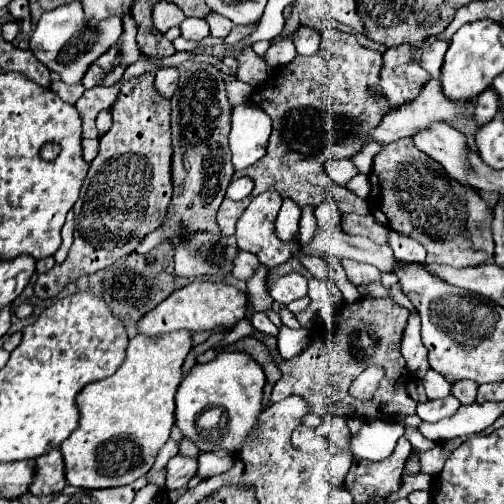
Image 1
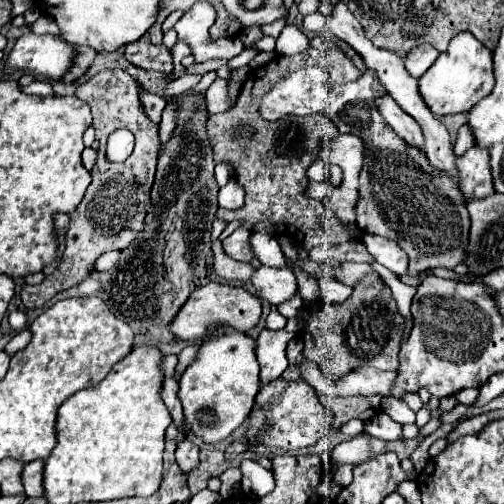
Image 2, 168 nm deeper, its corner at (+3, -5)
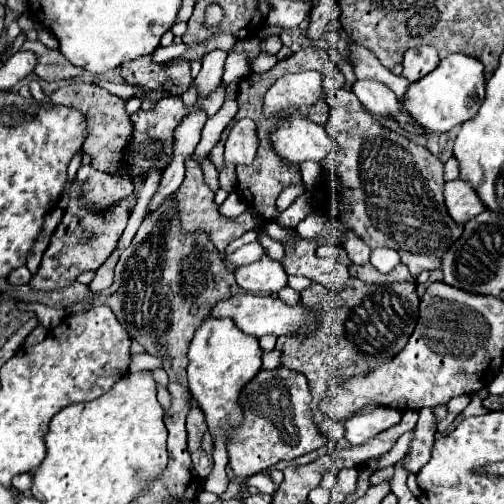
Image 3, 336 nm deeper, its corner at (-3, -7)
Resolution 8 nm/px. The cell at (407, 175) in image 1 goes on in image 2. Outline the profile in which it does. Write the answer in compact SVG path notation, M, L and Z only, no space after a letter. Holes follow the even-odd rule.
M366 69L362 77L345 85L334 84L326 101L326 117L340 133L354 133L366 139L368 155L360 173L358 227L364 233L394 239L410 257L408 275L430 267L454 269L464 263L470 241L470 213L458 185L426 161L426 153L406 145L382 119L376 99L384 97L378 73Z

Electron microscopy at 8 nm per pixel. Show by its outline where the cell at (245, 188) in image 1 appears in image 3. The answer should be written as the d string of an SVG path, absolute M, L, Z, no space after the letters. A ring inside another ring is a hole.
M230 193L228 195L228 199L220 205L220 215L224 215L224 217L236 217L236 215L240 215L242 211L246 211L246 203L244 203L244 199L240 199L240 193Z

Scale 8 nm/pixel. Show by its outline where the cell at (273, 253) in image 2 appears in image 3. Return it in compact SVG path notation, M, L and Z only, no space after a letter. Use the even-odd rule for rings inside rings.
M248 243L248 245L244 245L244 247L240 247L238 251L234 251L232 255L226 255L224 257L224 261L226 263L232 263L232 265L236 265L236 267L240 267L240 265L250 265L250 263L254 263L256 259L260 259L260 255L266 255L266 251L260 247L260 243Z

